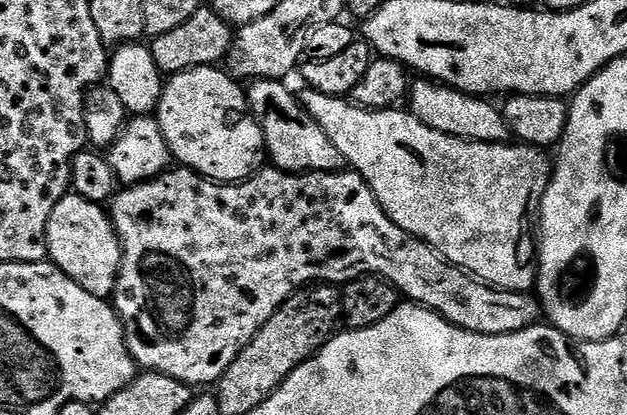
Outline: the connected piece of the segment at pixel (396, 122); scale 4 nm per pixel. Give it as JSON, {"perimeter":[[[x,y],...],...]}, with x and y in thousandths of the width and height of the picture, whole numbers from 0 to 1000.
{"perimeter":[[[496,214],[486,217],[483,224],[486,229],[482,229],[482,246],[494,272],[494,282],[501,282],[501,292],[507,292],[507,301],[520,320],[520,330],[526,330],[526,340],[533,340],[533,359],[539,359],[539,369],[545,369],[550,395],[560,410],[573,417],[590,446],[596,475],[609,494],[609,504],[622,523],[622,533],[628,533],[628,542],[648,552],[648,561],[654,561],[663,576],[671,576],[675,586],[684,586],[697,614],[705,617],[713,634],[721,636],[722,643],[735,643],[767,682],[777,682],[780,692],[793,692],[802,701],[847,704],[850,699],[856,655],[853,651],[841,653],[836,646],[836,634],[829,627],[829,583],[836,576],[836,525],[847,508],[850,516],[860,501],[864,475],[874,453],[874,434],[879,431],[884,410],[882,395],[868,376],[872,371],[863,357],[831,349],[823,340],[751,345],[742,335],[726,335],[711,320],[699,320],[699,311],[686,311],[679,301],[673,301],[673,292],[667,292],[644,263],[585,267],[582,258],[571,258],[553,236],[526,234],[520,224],[507,224]]]}

